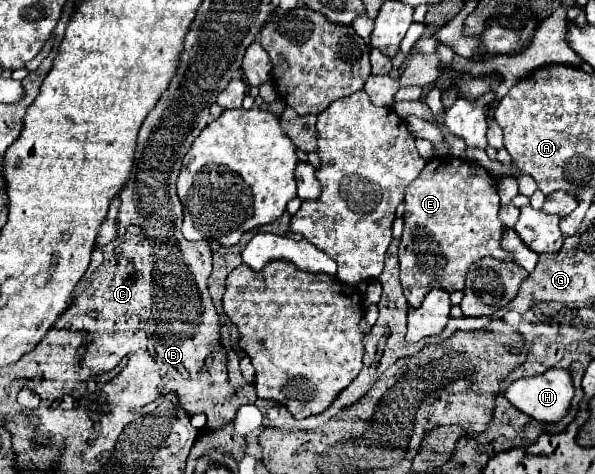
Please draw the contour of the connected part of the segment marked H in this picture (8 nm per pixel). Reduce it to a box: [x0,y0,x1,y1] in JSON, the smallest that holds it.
[505,367,573,423]

